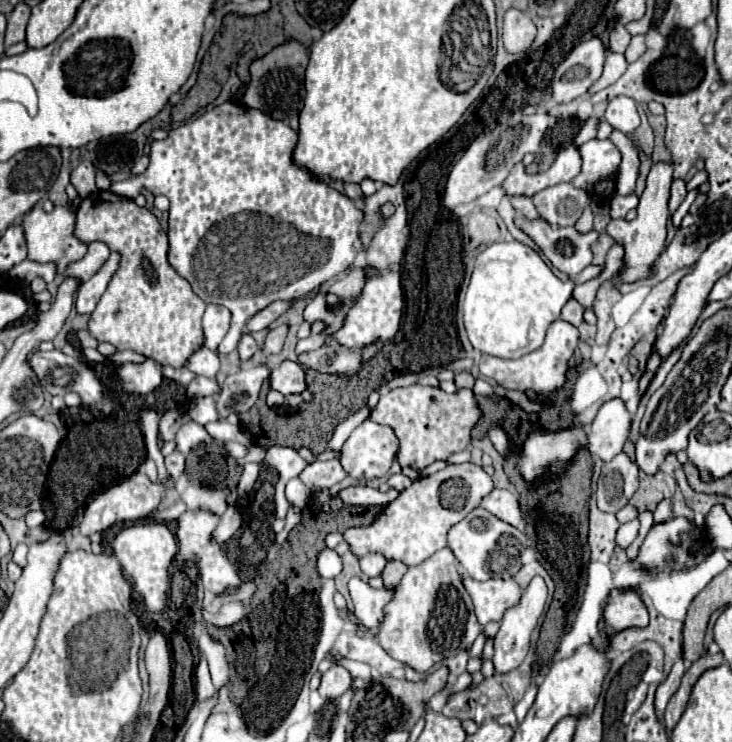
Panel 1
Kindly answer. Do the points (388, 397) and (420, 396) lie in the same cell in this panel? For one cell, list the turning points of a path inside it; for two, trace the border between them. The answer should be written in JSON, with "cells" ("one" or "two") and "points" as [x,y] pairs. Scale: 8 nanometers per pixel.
{"cells":"one","points":[[405,408]]}

